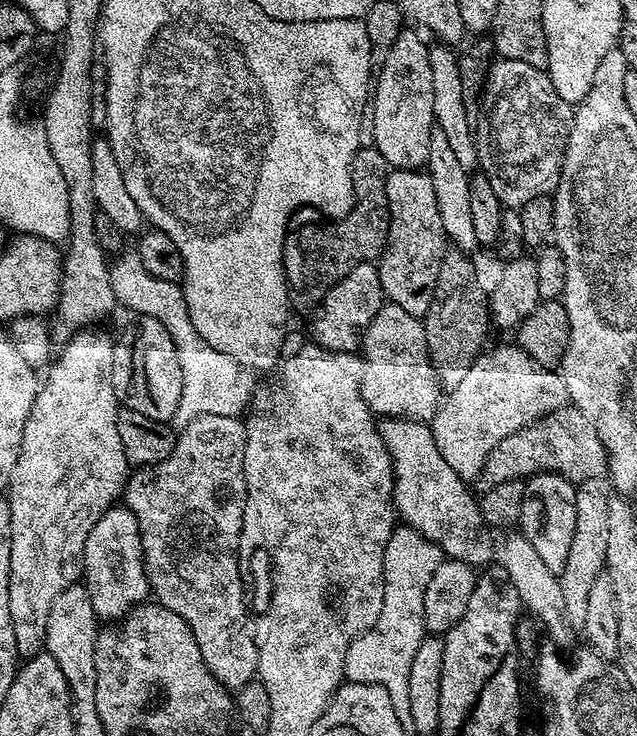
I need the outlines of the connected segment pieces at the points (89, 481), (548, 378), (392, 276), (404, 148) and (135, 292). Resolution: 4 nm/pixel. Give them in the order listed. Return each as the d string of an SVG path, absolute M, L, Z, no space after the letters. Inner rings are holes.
M81 330L71 337L63 345L64 353L60 360L55 359L47 369L48 377L43 377L40 385L40 393L36 395L36 401L31 410L31 416L26 422L26 430L22 436L22 450L18 454L18 466L14 466L14 474L8 483L8 493L6 499L10 506L12 519L12 550L10 560L10 616L14 622L14 642L16 643L17 653L21 657L36 656L44 648L46 638L46 622L50 614L50 606L54 606L54 598L62 594L70 585L77 583L82 576L82 561L84 558L84 547L86 538L102 514L108 511L121 499L125 489L125 484L130 475L130 465L126 454L122 450L122 438L118 438L118 414L120 408L112 381L112 367L114 366L114 340L104 332L92 332L96 330Z
M518 346L487 352L477 356L462 378L455 381L456 389L441 399L440 409L430 421L434 442L446 458L446 466L466 482L477 479L498 442L569 403L559 371L536 364Z
M389 171L388 177L396 188L386 188L386 198L392 196L392 200L388 203L388 241L384 255L378 261L382 290L385 297L391 303L402 306L406 314L423 318L430 310L438 270L446 251L446 237L435 198L434 182L431 177L420 180L420 171L416 176L395 176ZM404 184L416 184L416 188L404 188Z
M401 31L388 52L386 62L379 65L378 79L374 84L374 99L370 104L375 148L384 155L386 162L393 169L419 169L427 165L428 147L434 127L434 98L428 100L429 45L420 41L419 31L408 31Z
M128 250L111 261L110 286L117 301L136 312L132 314L158 318L158 322L166 326L166 334L170 334L174 342L174 350L178 350L178 366L182 366L182 398L185 403L178 406L170 421L173 429L181 430L202 415L239 417L240 408L249 407L254 391L253 373L226 354L214 350L214 346L210 346L210 342L206 342L206 338L194 330L194 322L190 322L190 310L184 301L184 289L179 283L156 278L150 274L150 270L146 270L146 266L142 266L139 255Z

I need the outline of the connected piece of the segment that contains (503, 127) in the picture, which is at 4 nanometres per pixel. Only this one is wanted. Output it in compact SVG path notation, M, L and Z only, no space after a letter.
M503 58L497 59L491 65L486 96L486 107L483 109L482 119L475 125L474 135L479 171L483 172L490 186L494 186L494 194L498 194L501 204L512 210L521 209L532 199L552 196L560 184L564 150L572 132L573 105L564 101L558 90L554 90L554 82L545 69Z

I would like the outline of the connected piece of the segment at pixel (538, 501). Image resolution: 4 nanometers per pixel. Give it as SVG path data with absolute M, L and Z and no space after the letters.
M543 472L527 481L524 501L518 523L519 531L538 550L538 558L555 576L566 570L566 557L570 554L570 542L574 542L574 518L576 517L577 485L566 477Z

